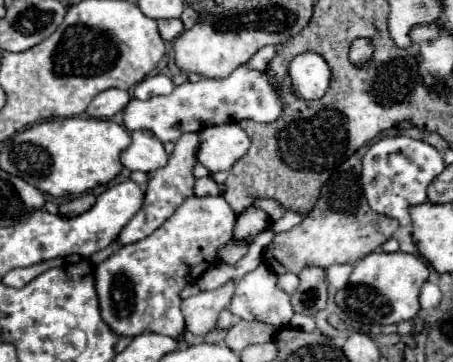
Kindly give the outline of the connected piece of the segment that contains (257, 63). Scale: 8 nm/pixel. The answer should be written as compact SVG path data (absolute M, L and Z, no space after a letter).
M264 46L262 50L258 50L258 52L248 60L246 66L248 66L250 70L260 70L260 72L262 72L262 70L266 68L266 64L272 60L274 54L276 54L276 48L274 48L274 46Z

